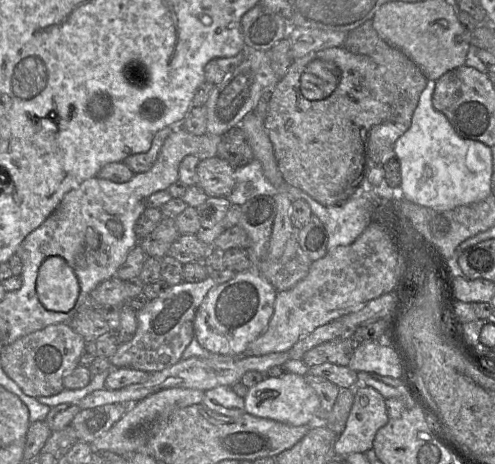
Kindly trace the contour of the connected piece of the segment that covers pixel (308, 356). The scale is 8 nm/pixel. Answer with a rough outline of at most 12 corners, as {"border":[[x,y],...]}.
{"border":[[339,337],[308,350],[302,361],[347,366],[355,347],[352,337]]}

